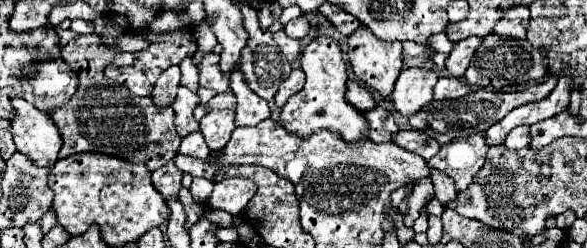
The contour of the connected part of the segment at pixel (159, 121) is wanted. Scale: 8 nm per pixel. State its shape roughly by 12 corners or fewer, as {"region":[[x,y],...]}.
{"region":[[61,48],[79,90],[51,118],[59,158],[101,152],[153,172],[179,150],[171,106],[111,92],[117,50]]}

